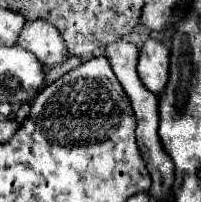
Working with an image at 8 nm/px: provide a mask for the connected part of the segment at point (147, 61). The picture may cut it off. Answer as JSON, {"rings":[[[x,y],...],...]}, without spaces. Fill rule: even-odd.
{"rings":[[[146,40],[140,48],[138,76],[142,84],[152,90],[152,94],[162,94],[168,82],[168,60],[170,50],[158,40]]]}

